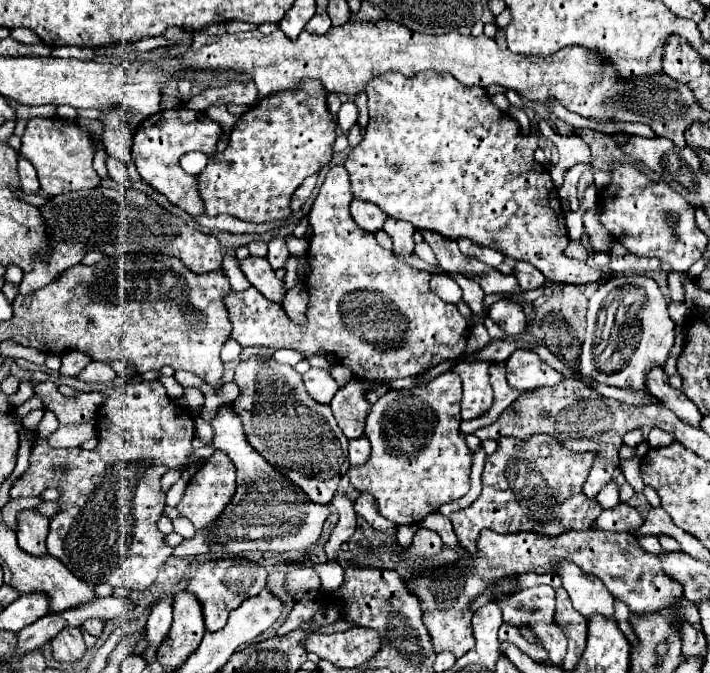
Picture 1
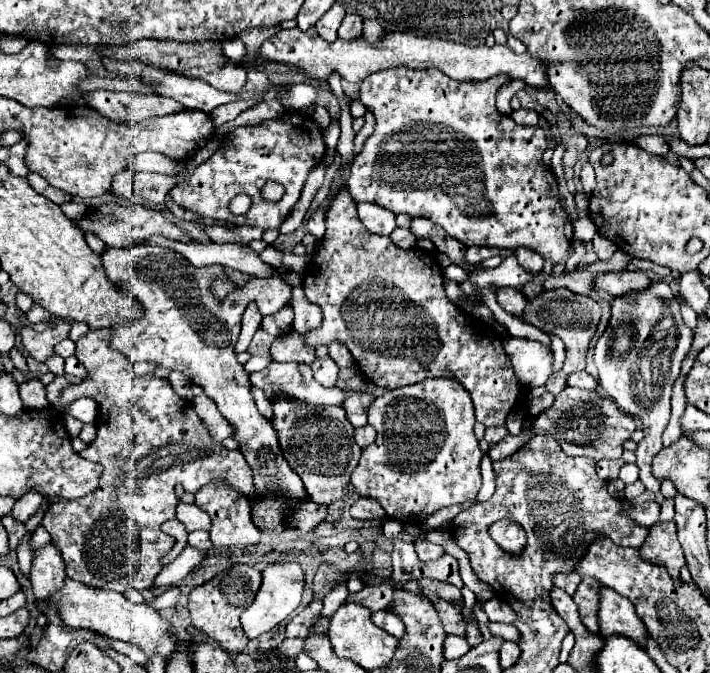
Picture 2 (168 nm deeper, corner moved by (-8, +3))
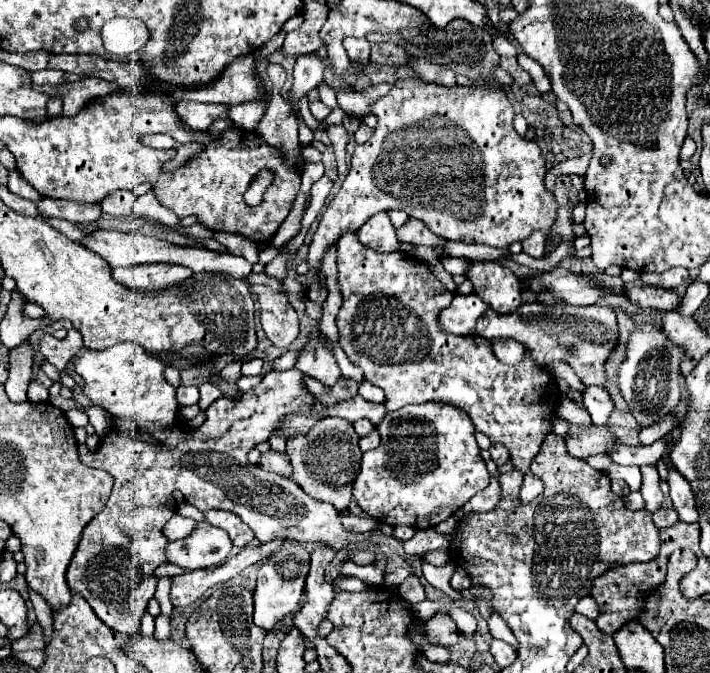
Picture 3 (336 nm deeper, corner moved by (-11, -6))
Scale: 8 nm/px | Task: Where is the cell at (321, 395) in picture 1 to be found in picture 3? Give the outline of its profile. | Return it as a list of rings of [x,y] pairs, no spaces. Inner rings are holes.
[[[321,333],[319,347],[303,347],[295,361],[295,369],[321,381],[325,387],[331,387],[341,377],[341,371],[335,361],[335,355],[333,355],[331,347],[327,347],[327,343],[329,343],[329,339]]]

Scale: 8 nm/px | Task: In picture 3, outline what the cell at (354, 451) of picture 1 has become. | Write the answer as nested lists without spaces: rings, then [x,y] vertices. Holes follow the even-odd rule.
[[[373,429],[367,437],[361,437],[361,439],[359,439],[359,447],[361,447],[361,451],[369,451],[369,449],[375,449],[375,447],[379,445],[379,441],[381,441],[379,431]]]

